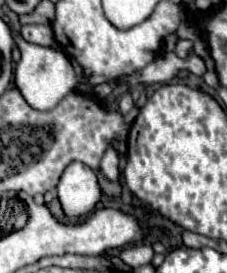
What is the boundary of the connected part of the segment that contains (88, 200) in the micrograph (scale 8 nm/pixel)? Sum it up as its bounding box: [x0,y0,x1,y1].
[57,161,101,217]

